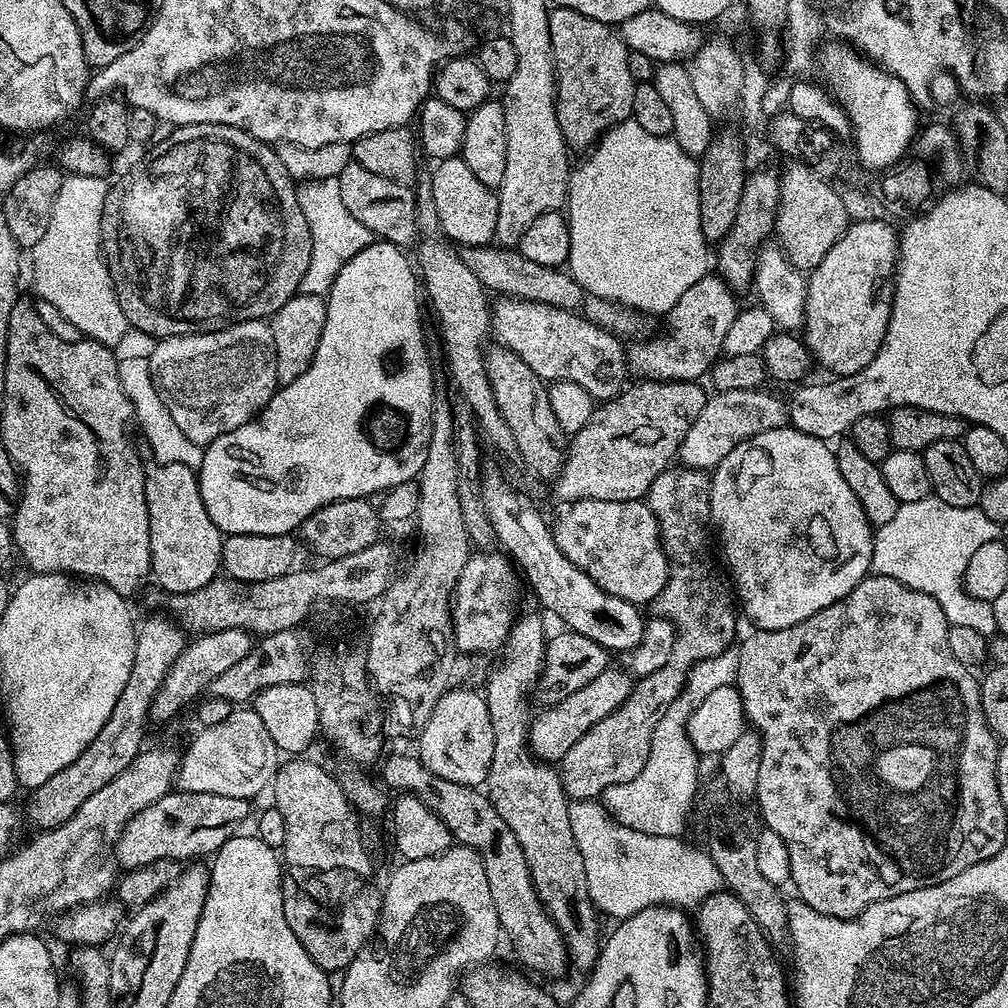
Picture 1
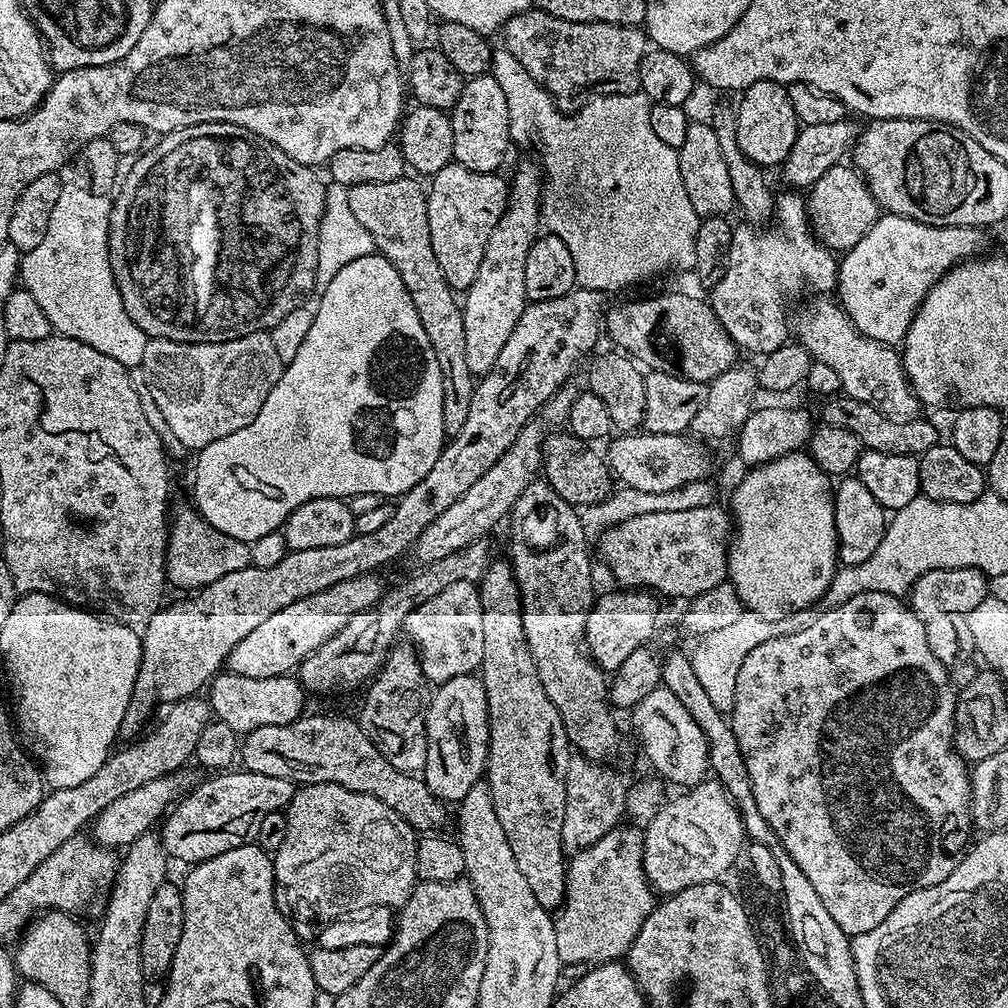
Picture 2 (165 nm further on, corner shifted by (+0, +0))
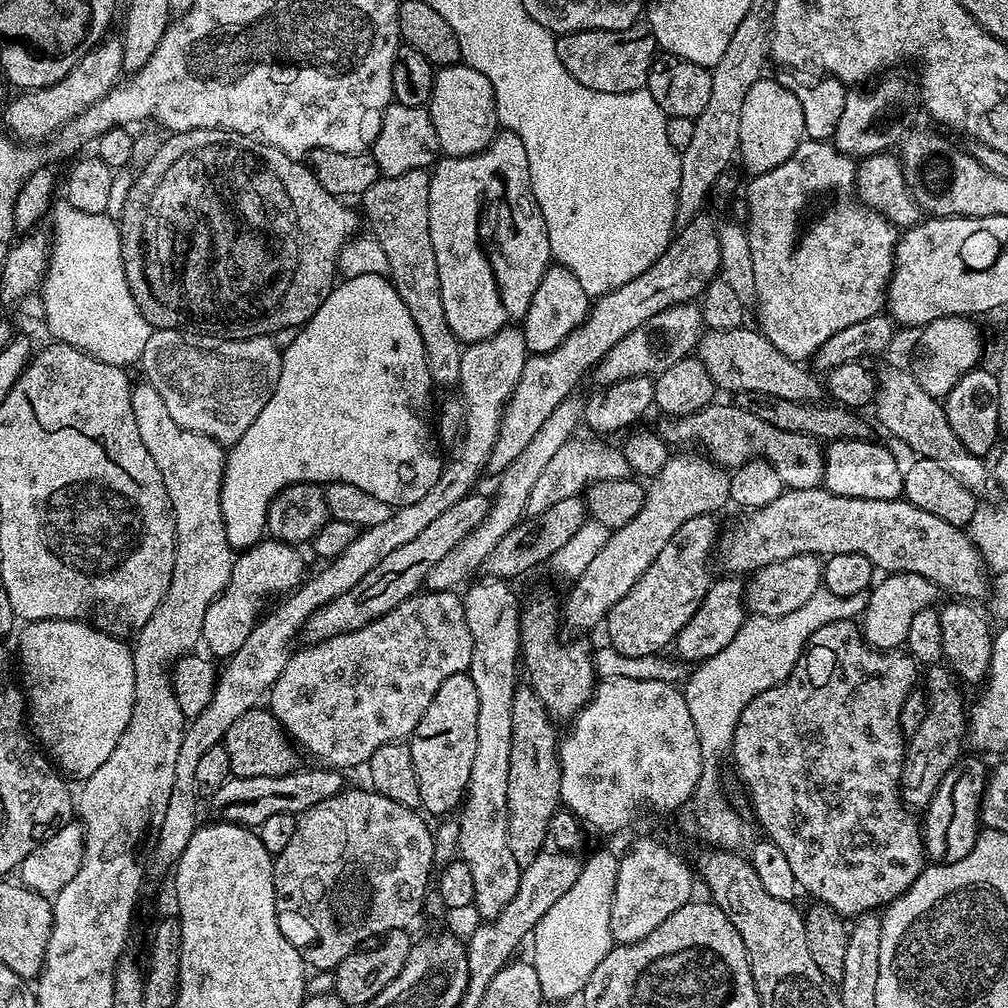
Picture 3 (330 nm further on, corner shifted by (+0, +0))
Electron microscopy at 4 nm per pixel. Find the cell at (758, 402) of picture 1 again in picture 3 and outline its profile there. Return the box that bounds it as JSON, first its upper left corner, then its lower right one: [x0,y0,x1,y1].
[527,438,633,516]

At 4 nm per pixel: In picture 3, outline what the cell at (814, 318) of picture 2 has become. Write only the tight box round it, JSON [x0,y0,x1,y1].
[874,368,990,498]

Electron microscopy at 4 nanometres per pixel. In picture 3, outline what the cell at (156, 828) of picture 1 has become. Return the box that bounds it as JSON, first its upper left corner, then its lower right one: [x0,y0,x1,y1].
[210,766,346,829]

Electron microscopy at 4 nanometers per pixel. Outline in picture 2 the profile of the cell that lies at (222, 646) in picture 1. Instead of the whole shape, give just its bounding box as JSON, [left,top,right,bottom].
[226,574,386,678]

